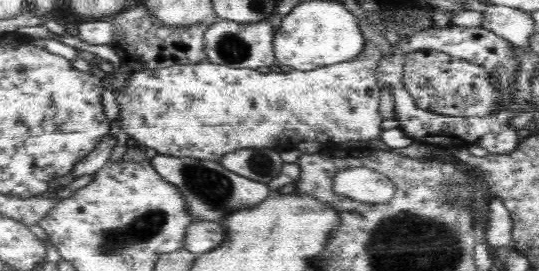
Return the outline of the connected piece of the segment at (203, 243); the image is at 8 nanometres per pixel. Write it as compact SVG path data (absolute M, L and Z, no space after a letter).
M197 220L186 229L184 248L196 255L207 253L223 243L226 229L222 222Z

